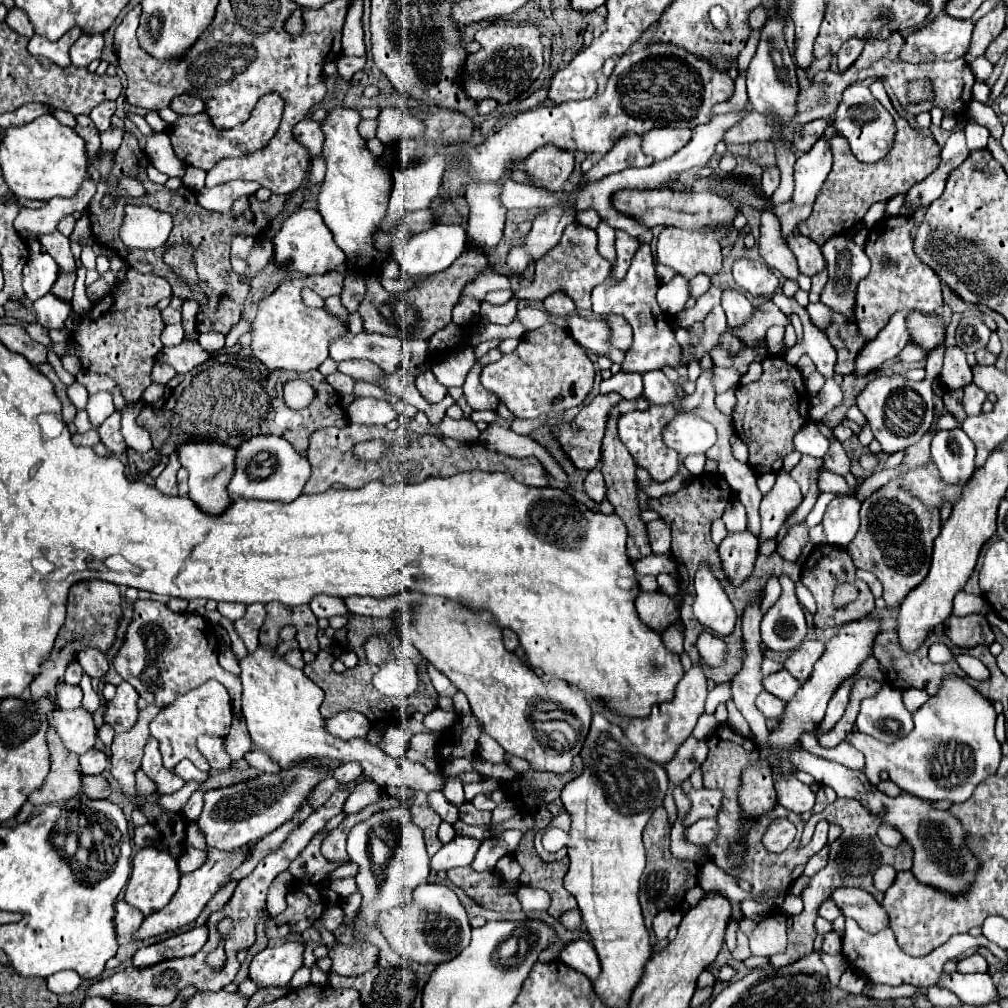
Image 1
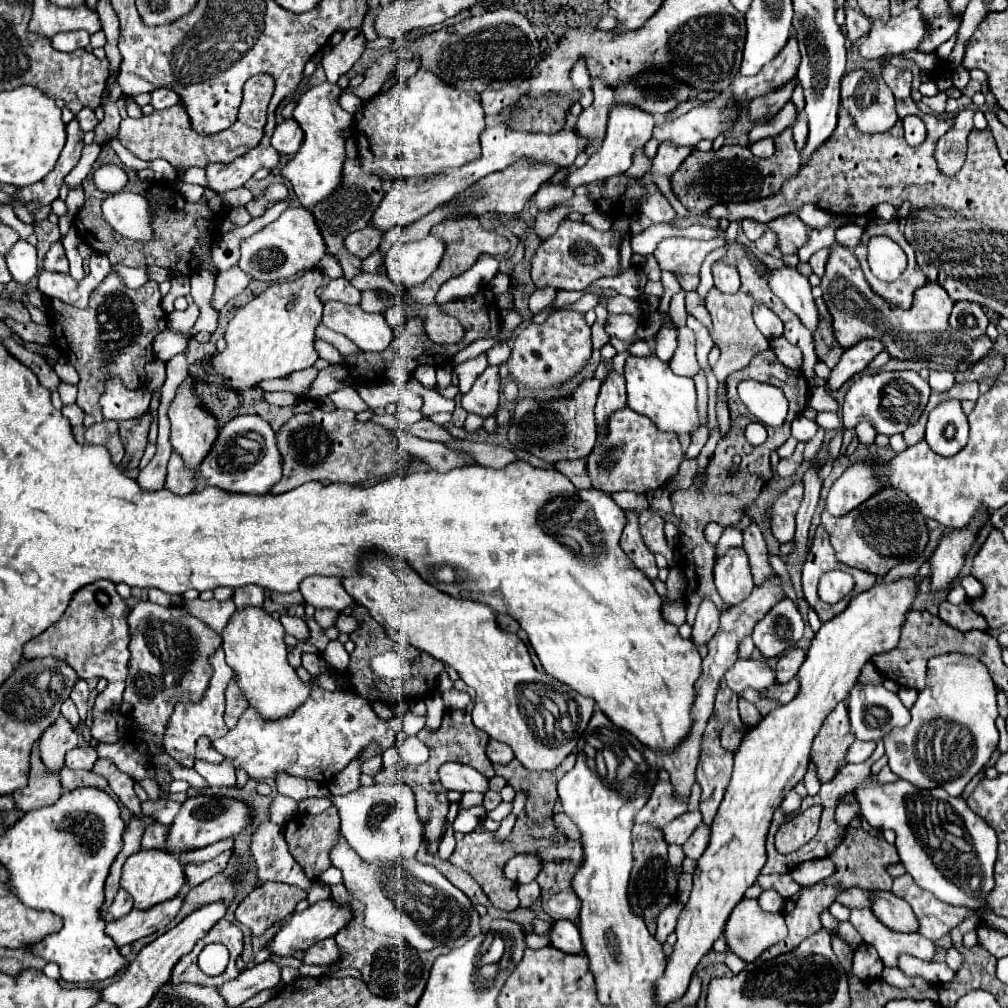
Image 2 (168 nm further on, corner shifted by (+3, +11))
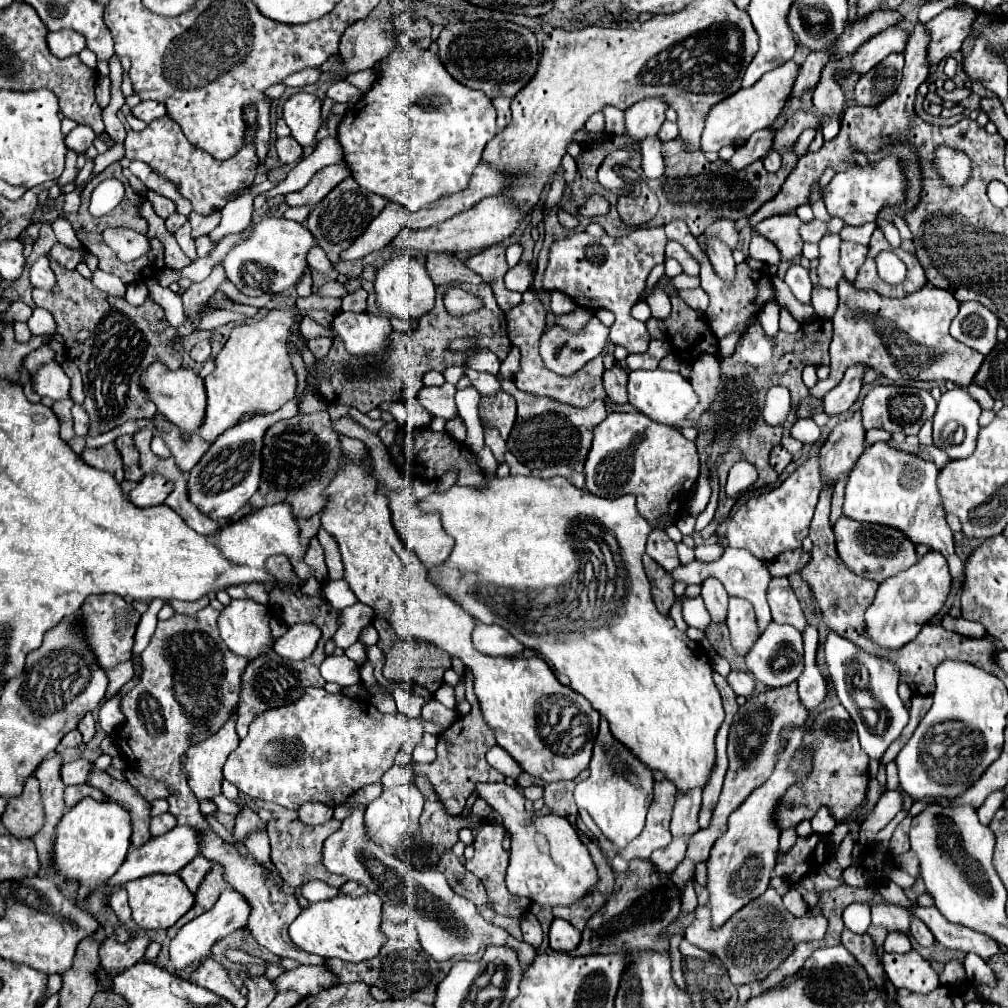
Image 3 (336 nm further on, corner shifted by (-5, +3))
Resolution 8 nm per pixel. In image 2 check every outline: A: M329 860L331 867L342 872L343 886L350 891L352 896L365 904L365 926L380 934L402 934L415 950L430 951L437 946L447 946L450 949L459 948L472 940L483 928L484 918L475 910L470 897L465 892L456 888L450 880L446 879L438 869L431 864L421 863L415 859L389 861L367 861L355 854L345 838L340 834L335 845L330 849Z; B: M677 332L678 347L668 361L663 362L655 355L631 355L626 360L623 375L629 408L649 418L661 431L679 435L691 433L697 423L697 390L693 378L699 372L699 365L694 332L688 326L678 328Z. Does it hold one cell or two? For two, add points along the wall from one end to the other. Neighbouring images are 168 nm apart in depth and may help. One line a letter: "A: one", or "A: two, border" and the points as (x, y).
A: one
B: two, border (668, 361), (669, 367), (675, 373), (692, 379)

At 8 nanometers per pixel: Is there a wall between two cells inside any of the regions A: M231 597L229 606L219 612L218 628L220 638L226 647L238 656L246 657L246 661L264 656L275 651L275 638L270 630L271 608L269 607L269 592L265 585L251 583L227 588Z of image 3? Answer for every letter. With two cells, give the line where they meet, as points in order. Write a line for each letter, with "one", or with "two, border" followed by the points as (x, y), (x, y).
A: two, border (231, 599), (249, 598), (267, 605)

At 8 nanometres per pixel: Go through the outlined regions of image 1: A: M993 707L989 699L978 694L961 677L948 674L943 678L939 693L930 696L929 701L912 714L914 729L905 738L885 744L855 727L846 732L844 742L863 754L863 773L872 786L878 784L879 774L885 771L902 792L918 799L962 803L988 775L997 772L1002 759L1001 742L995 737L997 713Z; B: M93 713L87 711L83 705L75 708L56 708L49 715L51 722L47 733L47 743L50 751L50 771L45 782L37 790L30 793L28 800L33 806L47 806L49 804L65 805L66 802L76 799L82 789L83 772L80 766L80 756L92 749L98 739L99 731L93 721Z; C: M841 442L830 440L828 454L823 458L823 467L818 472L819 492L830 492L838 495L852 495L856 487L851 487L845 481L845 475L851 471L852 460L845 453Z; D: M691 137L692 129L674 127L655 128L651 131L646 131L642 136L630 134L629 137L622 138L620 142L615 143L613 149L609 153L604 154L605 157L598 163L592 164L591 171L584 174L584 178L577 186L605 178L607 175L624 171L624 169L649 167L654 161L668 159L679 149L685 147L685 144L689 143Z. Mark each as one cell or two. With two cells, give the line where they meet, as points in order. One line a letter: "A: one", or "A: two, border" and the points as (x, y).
A: one
B: two, border (51, 722), (61, 741), (79, 756)
C: two, border (822, 469), (828, 468), (844, 476)
D: two, border (641, 136), (640, 150), (654, 160)

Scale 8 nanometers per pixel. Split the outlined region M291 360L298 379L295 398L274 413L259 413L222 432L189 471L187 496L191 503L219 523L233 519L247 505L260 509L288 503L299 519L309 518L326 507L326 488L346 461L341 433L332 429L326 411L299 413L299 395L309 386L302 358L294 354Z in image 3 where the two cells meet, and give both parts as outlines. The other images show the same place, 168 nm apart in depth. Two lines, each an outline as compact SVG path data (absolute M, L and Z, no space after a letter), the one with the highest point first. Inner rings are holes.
M298 354L291 357L297 372L298 386L295 398L286 402L278 411L269 414L259 413L254 418L240 422L222 432L216 437L216 441L207 448L206 454L201 457L189 471L187 477L187 496L191 503L213 520L223 521L233 519L233 516L242 511L250 503L250 499L258 493L260 482L262 482L264 442L267 429L270 426L290 419L299 413L297 402L299 395L309 388L306 379L304 361Z
M326 411L298 413L271 425L266 432L262 455L262 482L249 505L252 509L260 509L288 503L299 519L309 518L325 509L328 501L326 488L346 461L341 446L341 433L332 429Z

